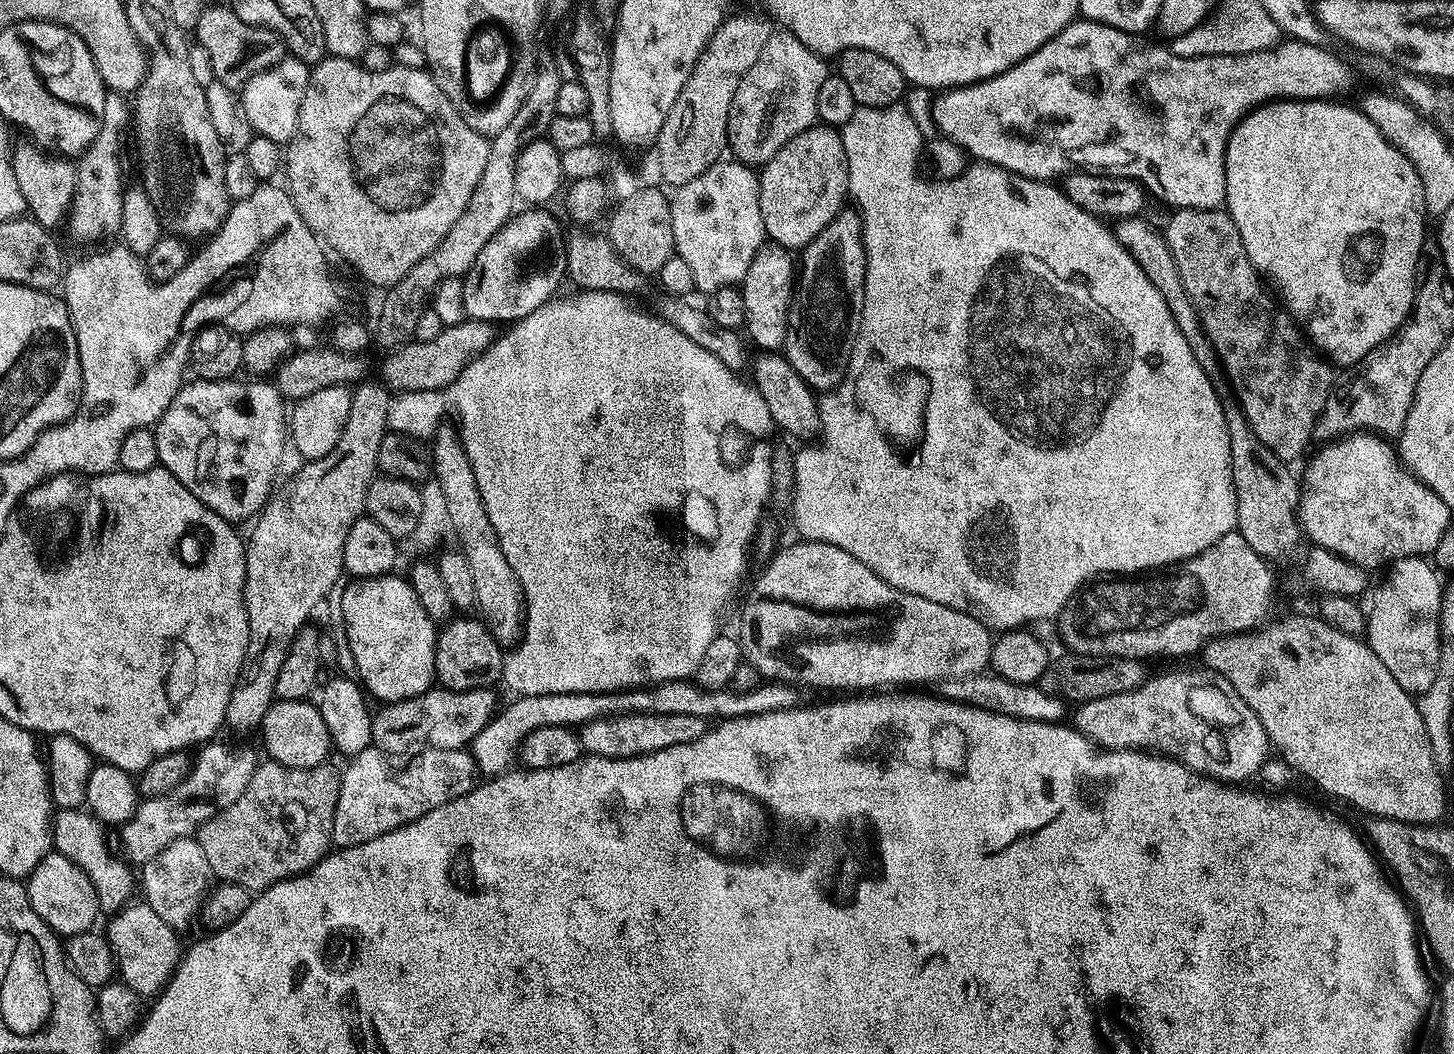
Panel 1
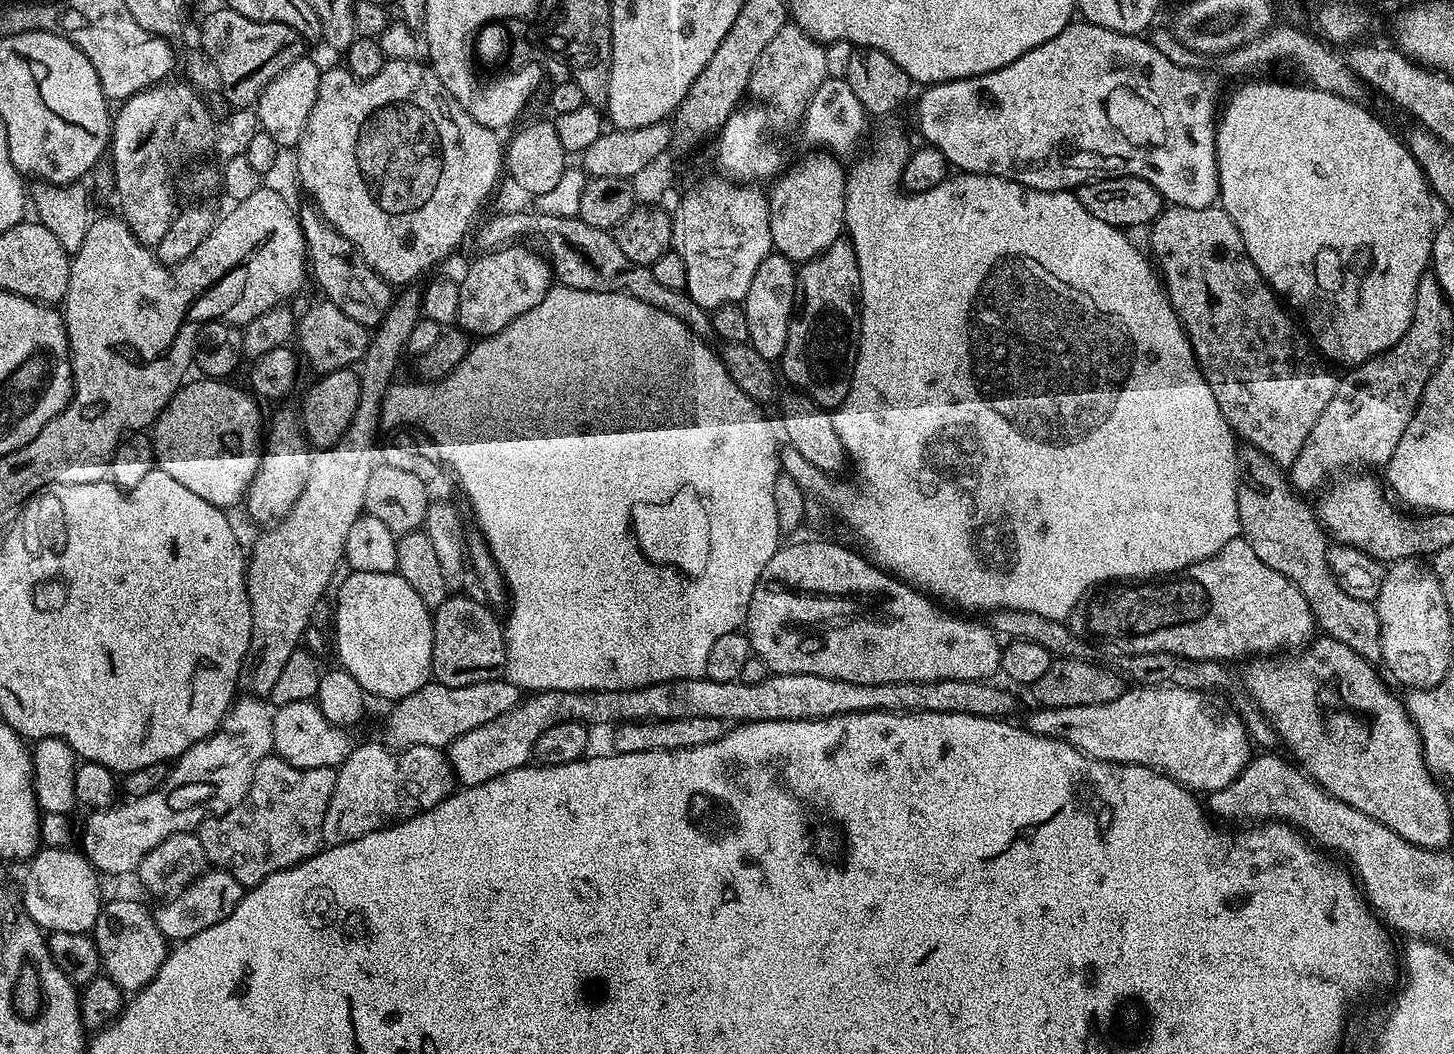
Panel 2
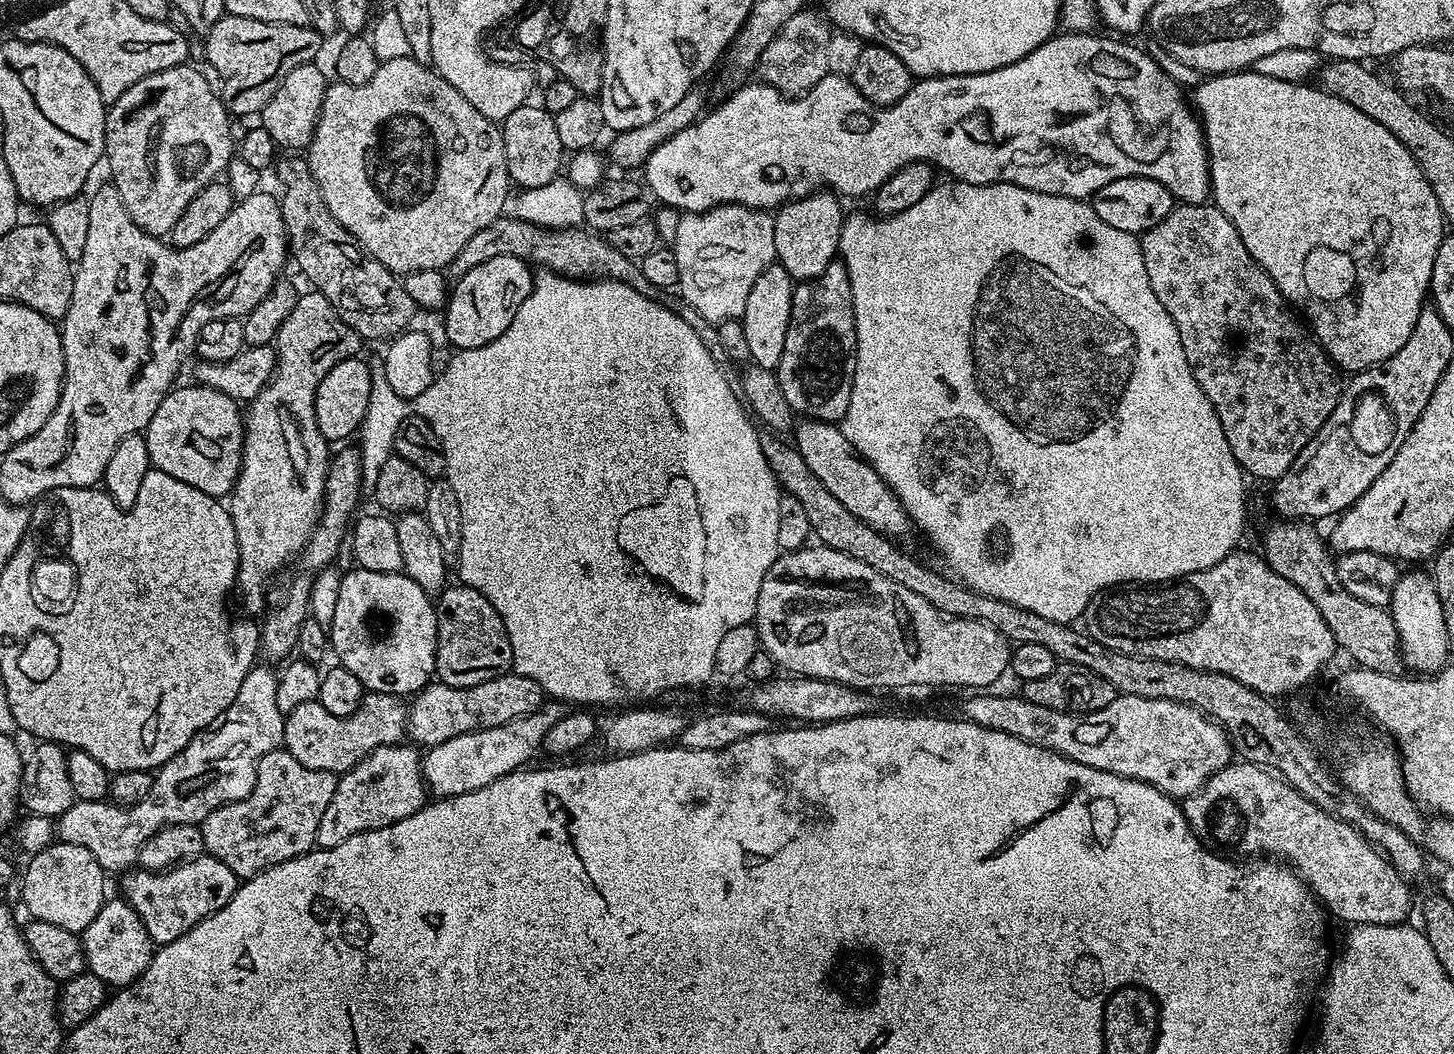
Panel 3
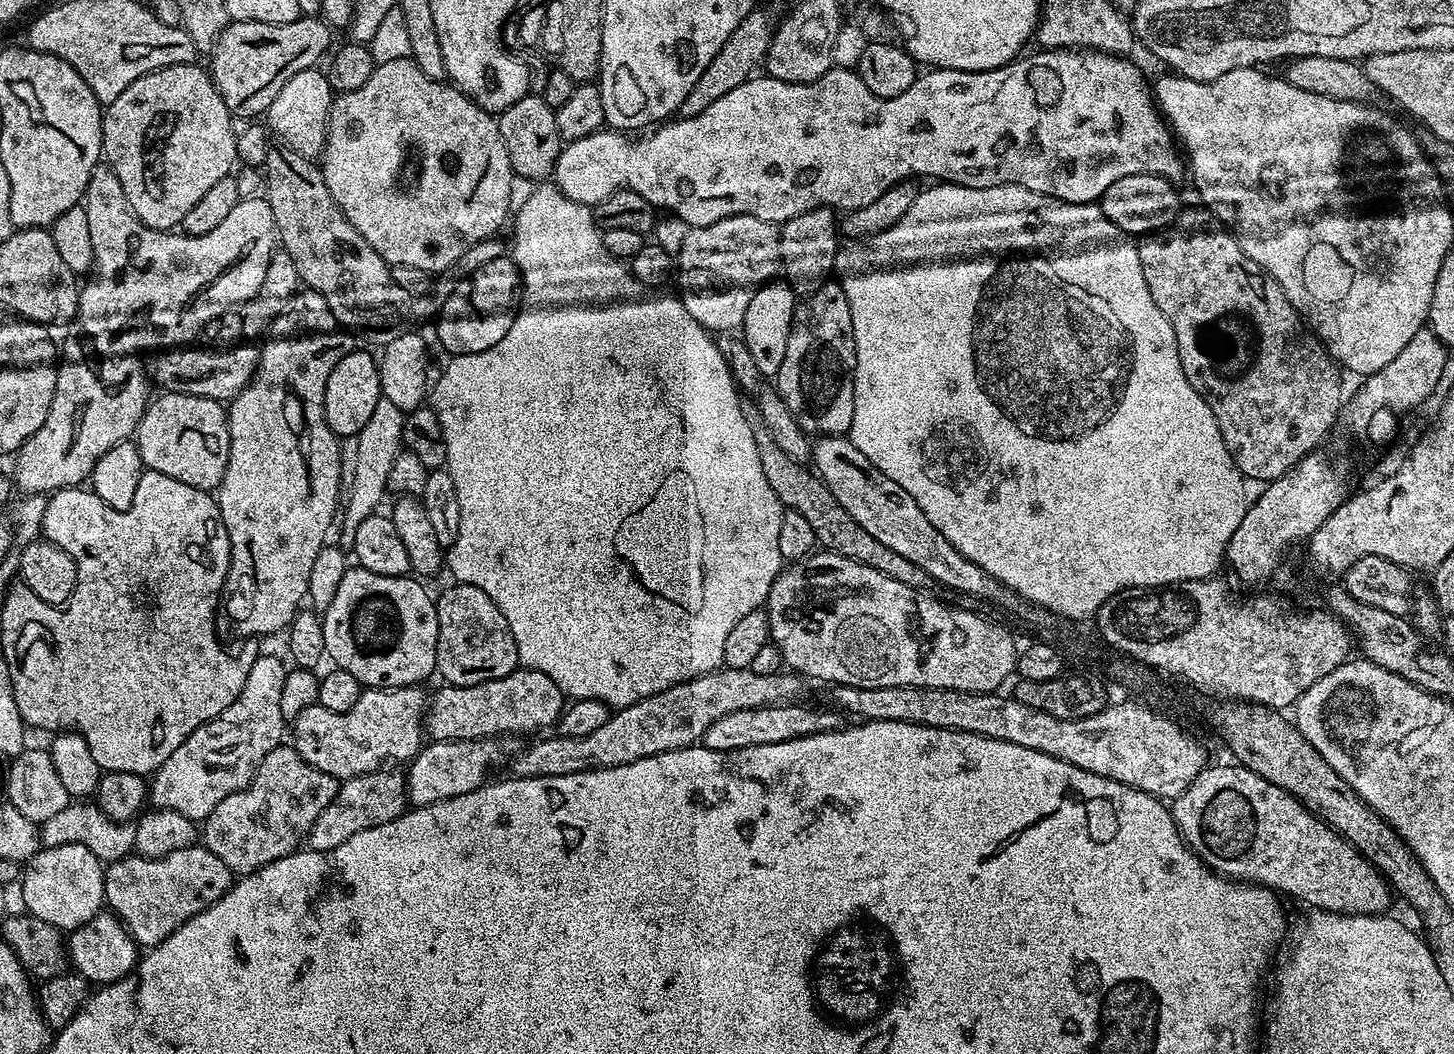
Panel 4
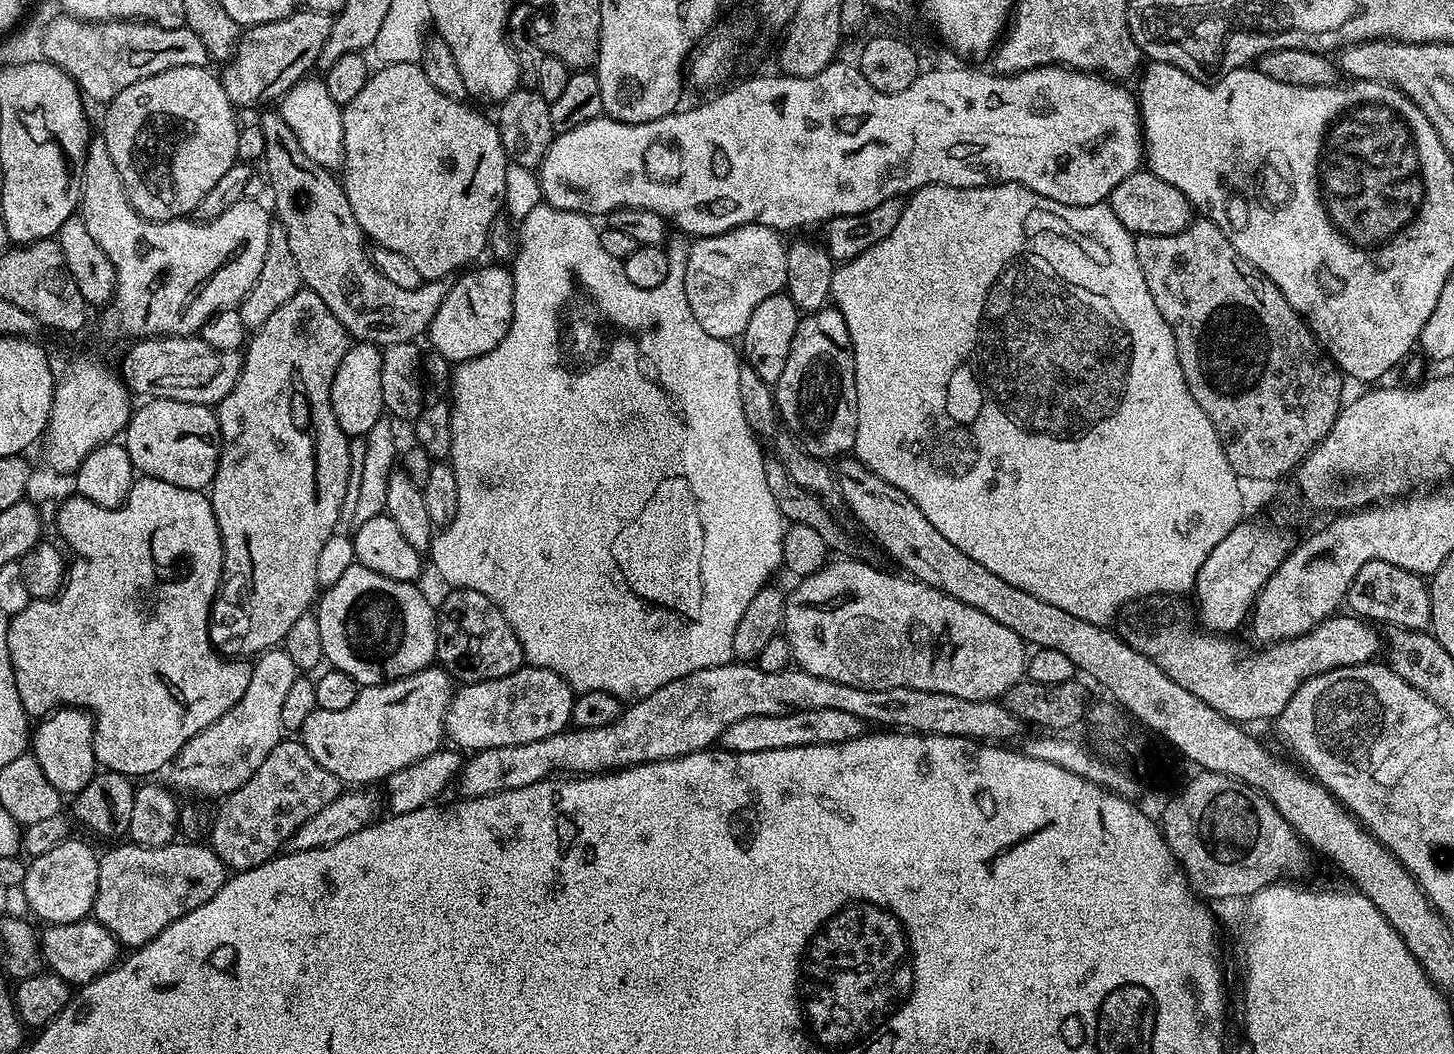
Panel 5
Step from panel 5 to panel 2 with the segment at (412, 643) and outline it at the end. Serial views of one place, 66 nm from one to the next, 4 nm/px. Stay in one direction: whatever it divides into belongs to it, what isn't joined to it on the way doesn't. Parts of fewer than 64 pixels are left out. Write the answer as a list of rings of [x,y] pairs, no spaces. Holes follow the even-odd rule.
[[[349,571],[344,581],[339,581],[334,615],[334,652],[340,655],[339,667],[345,668],[364,687],[369,697],[381,696],[395,702],[422,690],[433,679],[432,675],[432,612],[418,598],[414,586],[396,572]]]

